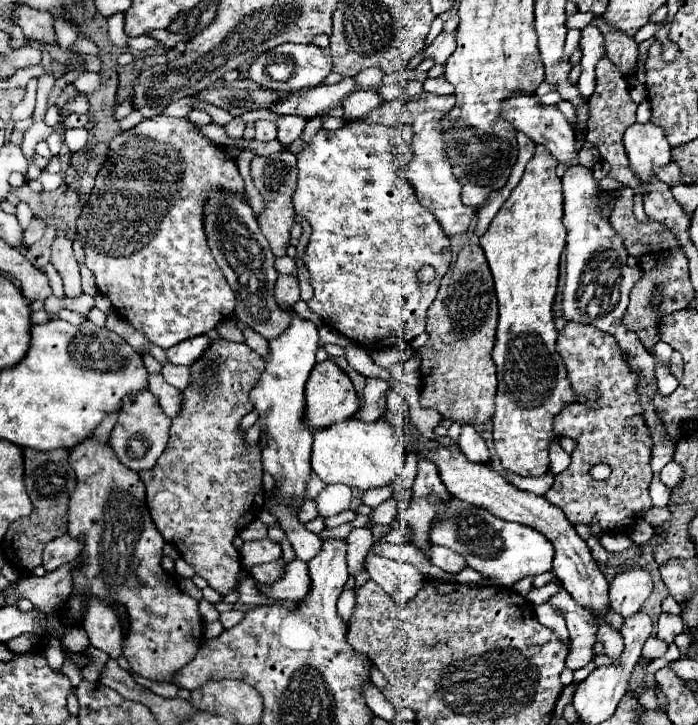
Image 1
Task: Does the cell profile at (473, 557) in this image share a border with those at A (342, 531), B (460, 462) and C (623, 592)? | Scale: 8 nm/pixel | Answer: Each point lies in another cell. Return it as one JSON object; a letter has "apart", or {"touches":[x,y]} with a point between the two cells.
{"A":"apart","B":{"touches":[524,525]},"C":"apart"}

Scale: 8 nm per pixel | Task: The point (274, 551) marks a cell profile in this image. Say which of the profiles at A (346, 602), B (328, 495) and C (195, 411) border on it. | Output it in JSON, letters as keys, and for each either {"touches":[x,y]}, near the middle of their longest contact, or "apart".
{"A":"apart","B":"apart","C":{"touches":[240,558]}}

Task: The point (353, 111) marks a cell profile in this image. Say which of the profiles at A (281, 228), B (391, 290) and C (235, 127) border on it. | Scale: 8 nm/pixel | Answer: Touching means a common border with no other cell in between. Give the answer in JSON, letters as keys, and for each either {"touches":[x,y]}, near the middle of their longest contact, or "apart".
{"A":"apart","B":{"touches":[354,120]},"C":"apart"}

